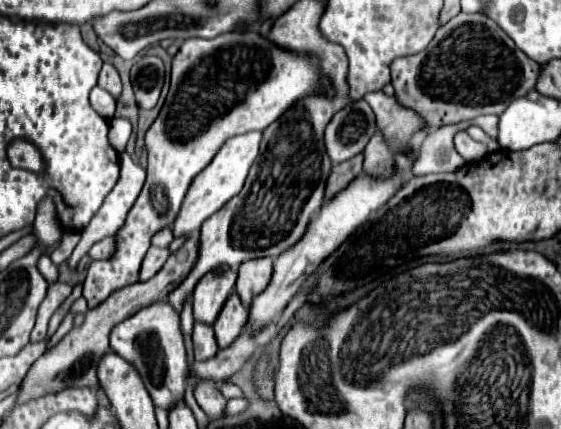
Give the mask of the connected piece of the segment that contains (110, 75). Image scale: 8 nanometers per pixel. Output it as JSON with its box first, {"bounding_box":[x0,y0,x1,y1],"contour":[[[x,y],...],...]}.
{"bounding_box":[99,62,121,98],"contour":[[[105,62],[103,68],[101,68],[99,86],[105,88],[113,98],[119,98],[121,96],[121,78],[119,78],[119,72],[109,62]]]}

